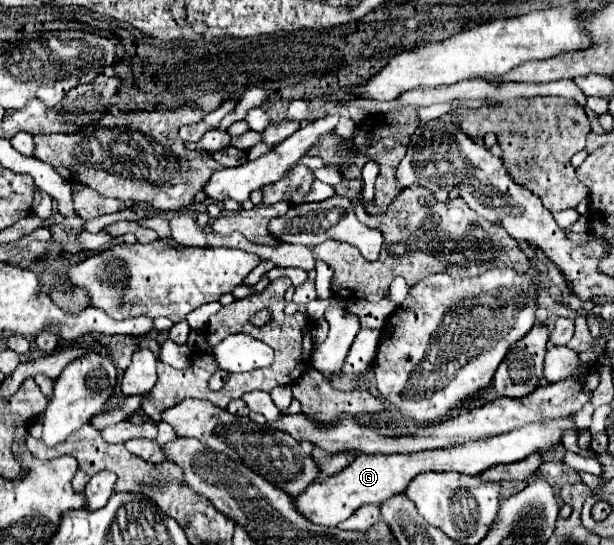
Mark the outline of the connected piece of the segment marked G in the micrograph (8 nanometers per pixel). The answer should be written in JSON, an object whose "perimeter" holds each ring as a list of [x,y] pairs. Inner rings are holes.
{"perimeter":[[[573,414],[567,418],[551,420],[551,422],[531,422],[507,434],[491,436],[487,440],[465,442],[455,448],[421,450],[421,452],[411,452],[411,454],[357,454],[355,460],[347,468],[343,468],[339,474],[333,474],[331,478],[325,478],[323,482],[313,482],[311,486],[307,486],[307,490],[297,496],[297,506],[307,518],[311,518],[311,522],[319,526],[337,526],[363,504],[383,504],[387,498],[403,494],[403,490],[407,488],[407,482],[411,482],[415,474],[421,474],[427,470],[431,472],[455,470],[455,472],[479,476],[491,466],[513,464],[513,462],[525,460],[533,452],[553,450],[561,442],[561,436],[567,430],[579,432]]]}

